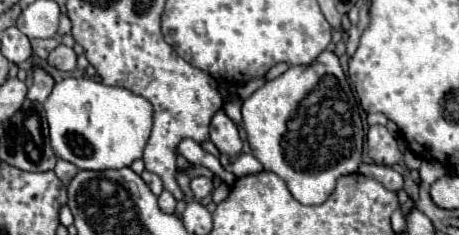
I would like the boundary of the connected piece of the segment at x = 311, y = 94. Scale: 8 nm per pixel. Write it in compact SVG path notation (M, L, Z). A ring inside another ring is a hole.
M332 51L320 53L320 57L310 65L290 67L284 75L262 85L254 95L242 101L242 117L252 155L264 165L266 171L282 177L294 199L304 205L324 203L334 191L338 177L358 171L364 143L358 103L340 61Z

